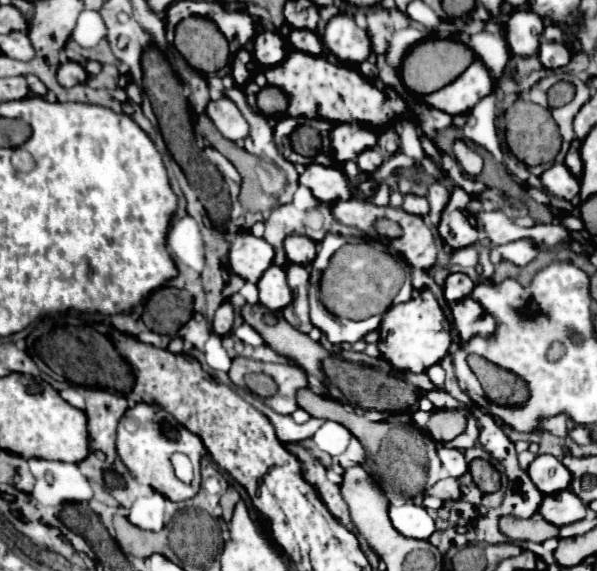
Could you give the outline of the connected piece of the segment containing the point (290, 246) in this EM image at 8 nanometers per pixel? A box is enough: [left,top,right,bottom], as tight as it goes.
[284,235,316,265]

